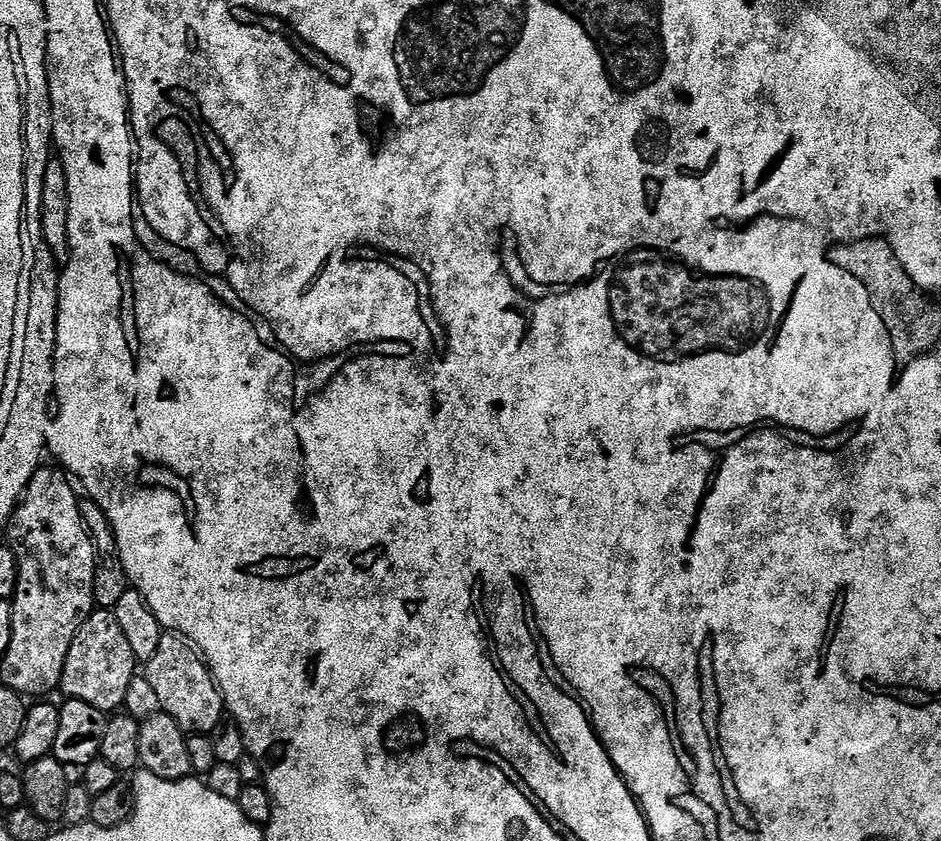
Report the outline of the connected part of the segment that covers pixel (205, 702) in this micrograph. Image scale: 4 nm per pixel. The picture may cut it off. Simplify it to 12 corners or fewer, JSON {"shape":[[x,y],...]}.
{"shape":[[165,631],[146,661],[164,712],[186,734],[226,716],[208,661],[186,634]]}

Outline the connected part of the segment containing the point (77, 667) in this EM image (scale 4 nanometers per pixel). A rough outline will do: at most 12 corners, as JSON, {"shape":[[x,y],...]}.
{"shape":[[94,610],[59,691],[112,714],[137,675],[115,611]]}

